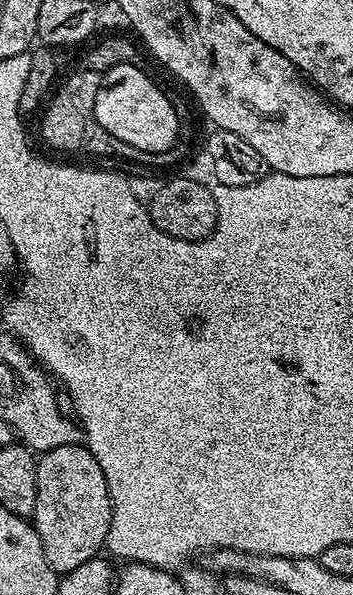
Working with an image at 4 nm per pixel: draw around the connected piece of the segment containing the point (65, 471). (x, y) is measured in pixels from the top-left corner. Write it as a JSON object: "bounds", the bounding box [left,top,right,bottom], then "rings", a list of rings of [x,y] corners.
{"bounds":[33,443,111,576],"rings":[[[79,443],[42,452],[35,464],[35,472],[37,501],[33,526],[41,537],[45,561],[49,561],[60,576],[65,576],[104,550],[111,528],[111,498],[105,473],[101,473],[101,465],[97,465],[97,457],[93,457],[91,450]]]}

